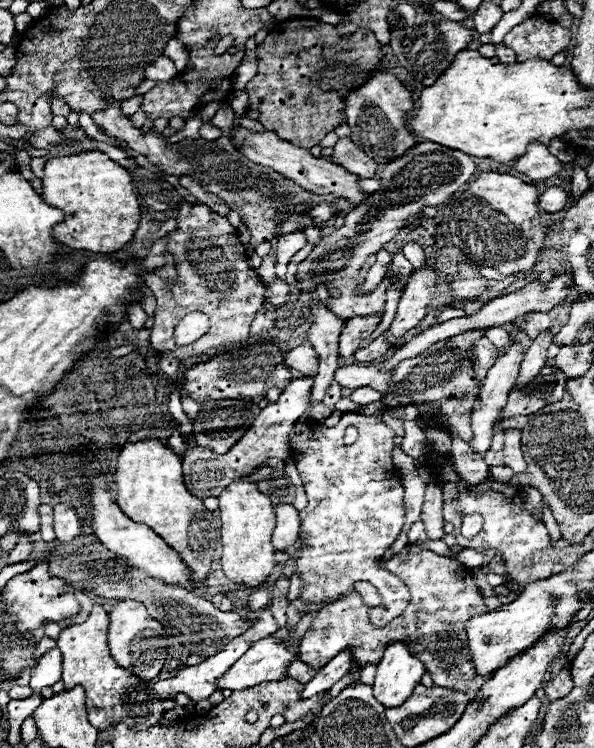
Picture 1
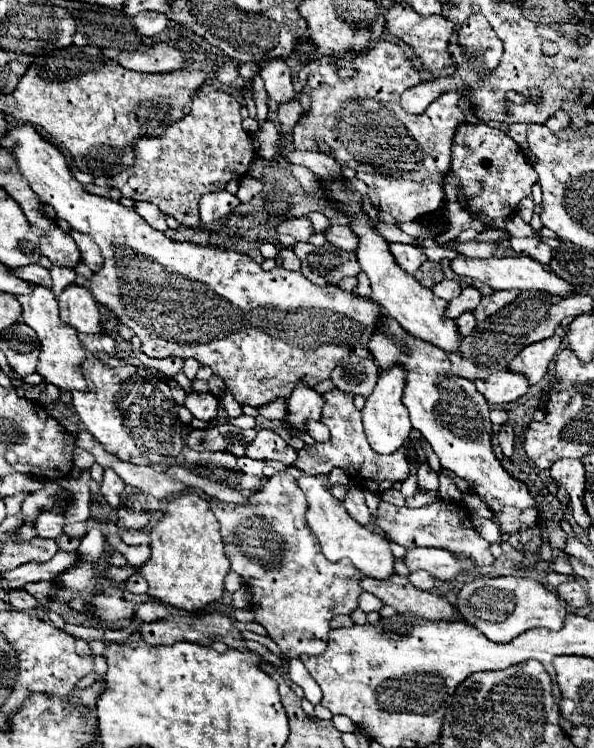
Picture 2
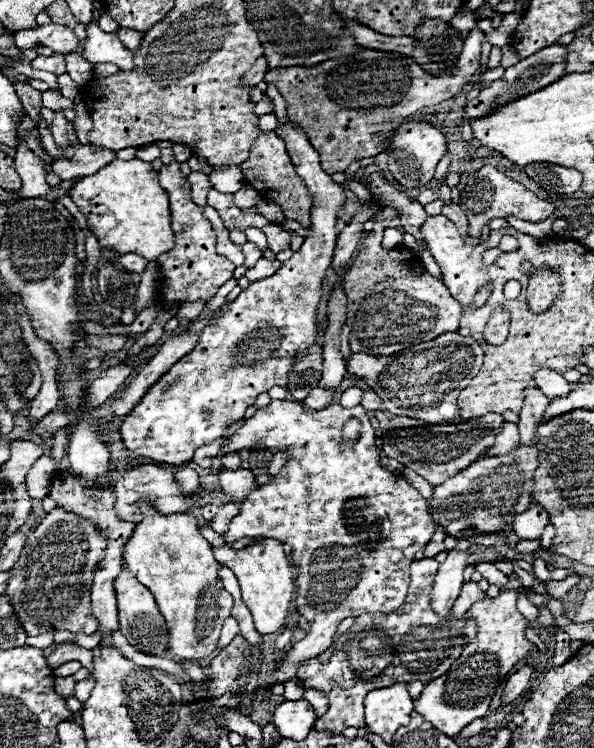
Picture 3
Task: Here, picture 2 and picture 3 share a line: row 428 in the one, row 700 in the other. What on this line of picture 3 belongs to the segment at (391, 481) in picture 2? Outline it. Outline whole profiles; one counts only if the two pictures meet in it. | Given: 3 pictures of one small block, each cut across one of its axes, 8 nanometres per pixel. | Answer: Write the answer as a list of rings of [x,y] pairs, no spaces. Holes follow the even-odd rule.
[[[434,558],[414,560],[410,566],[412,582],[408,588],[408,596],[398,610],[390,614],[362,614],[360,618],[354,618],[354,624],[338,638],[328,664],[322,664],[318,658],[304,660],[300,664],[296,676],[298,684],[304,688],[320,690],[330,700],[328,712],[314,724],[316,730],[342,732],[348,726],[362,728],[364,696],[370,690],[392,686],[398,682],[410,684],[416,680],[428,684],[430,680],[448,672],[466,644],[466,640],[462,638],[466,620],[442,620],[430,608],[430,590],[436,572],[438,562]],[[414,628],[422,628],[426,636],[418,636],[418,632],[414,634]]]

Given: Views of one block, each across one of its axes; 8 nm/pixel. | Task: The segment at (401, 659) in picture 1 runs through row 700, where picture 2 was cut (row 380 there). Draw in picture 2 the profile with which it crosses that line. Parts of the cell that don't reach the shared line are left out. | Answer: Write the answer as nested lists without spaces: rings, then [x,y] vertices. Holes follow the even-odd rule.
[[[396,366],[392,370],[380,370],[376,390],[366,398],[366,406],[362,410],[364,430],[366,430],[372,450],[378,454],[394,454],[398,448],[402,448],[406,444],[406,440],[412,432],[408,410],[400,402],[402,392],[404,392],[404,370],[400,370],[400,366]]]

